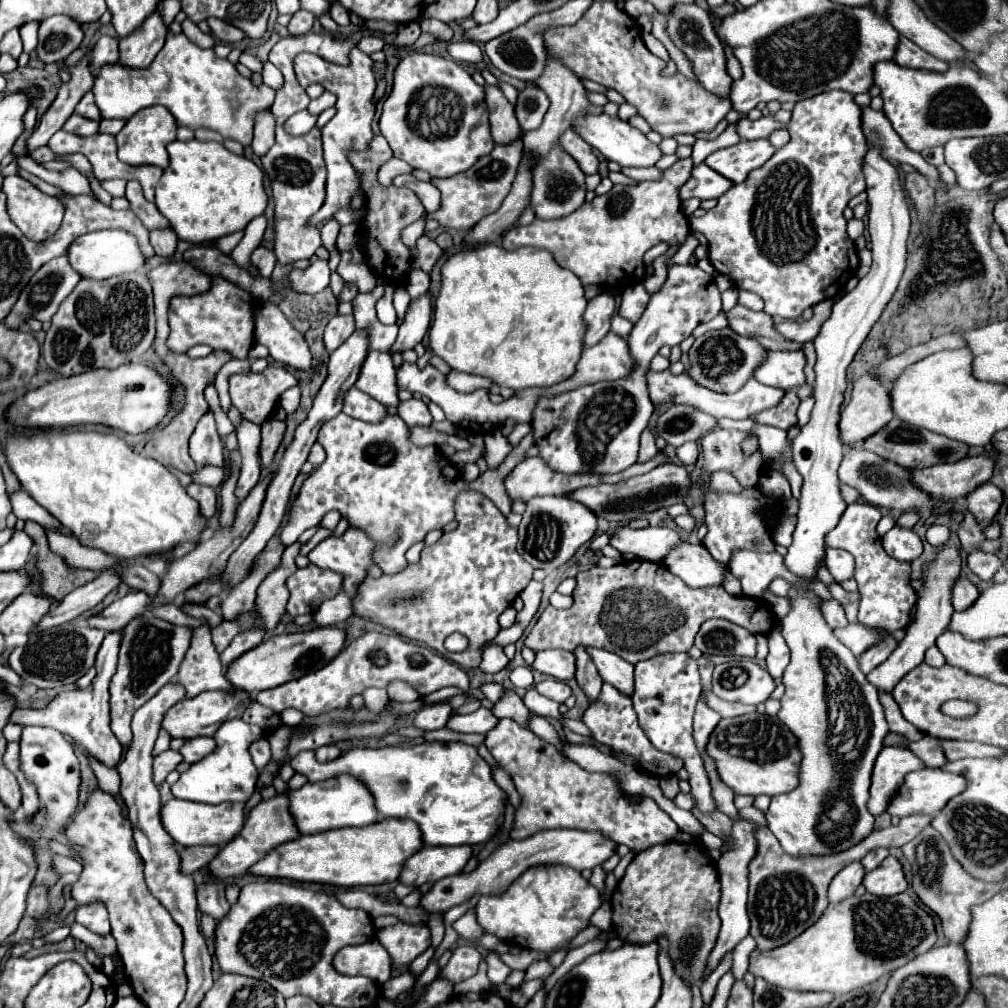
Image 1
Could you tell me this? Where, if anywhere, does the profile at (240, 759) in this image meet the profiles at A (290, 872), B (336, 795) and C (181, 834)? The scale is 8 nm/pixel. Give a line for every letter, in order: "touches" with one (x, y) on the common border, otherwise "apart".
A: apart
B: apart
C: touches (207, 802)

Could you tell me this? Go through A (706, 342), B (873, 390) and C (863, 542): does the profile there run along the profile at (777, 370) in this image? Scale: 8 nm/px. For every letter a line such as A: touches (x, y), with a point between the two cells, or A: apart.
A: touches (759, 364)
B: apart
C: apart

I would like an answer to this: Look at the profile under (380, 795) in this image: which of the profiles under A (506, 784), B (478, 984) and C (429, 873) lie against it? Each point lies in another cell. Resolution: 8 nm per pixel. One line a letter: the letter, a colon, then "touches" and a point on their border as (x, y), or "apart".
A: touches (497, 784)
B: apart
C: touches (447, 845)

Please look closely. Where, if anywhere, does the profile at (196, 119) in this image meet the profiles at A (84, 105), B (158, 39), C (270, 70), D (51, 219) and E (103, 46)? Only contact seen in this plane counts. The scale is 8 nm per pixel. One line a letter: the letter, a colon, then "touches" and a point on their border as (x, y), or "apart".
A: touches (96, 103)
B: touches (151, 62)
C: touches (269, 86)
D: apart
E: touches (106, 64)

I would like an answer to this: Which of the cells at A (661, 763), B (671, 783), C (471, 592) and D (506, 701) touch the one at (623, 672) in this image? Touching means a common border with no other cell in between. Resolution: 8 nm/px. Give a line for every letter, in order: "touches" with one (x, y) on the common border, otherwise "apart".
A: touches (617, 689)
B: apart
C: apart
D: apart

